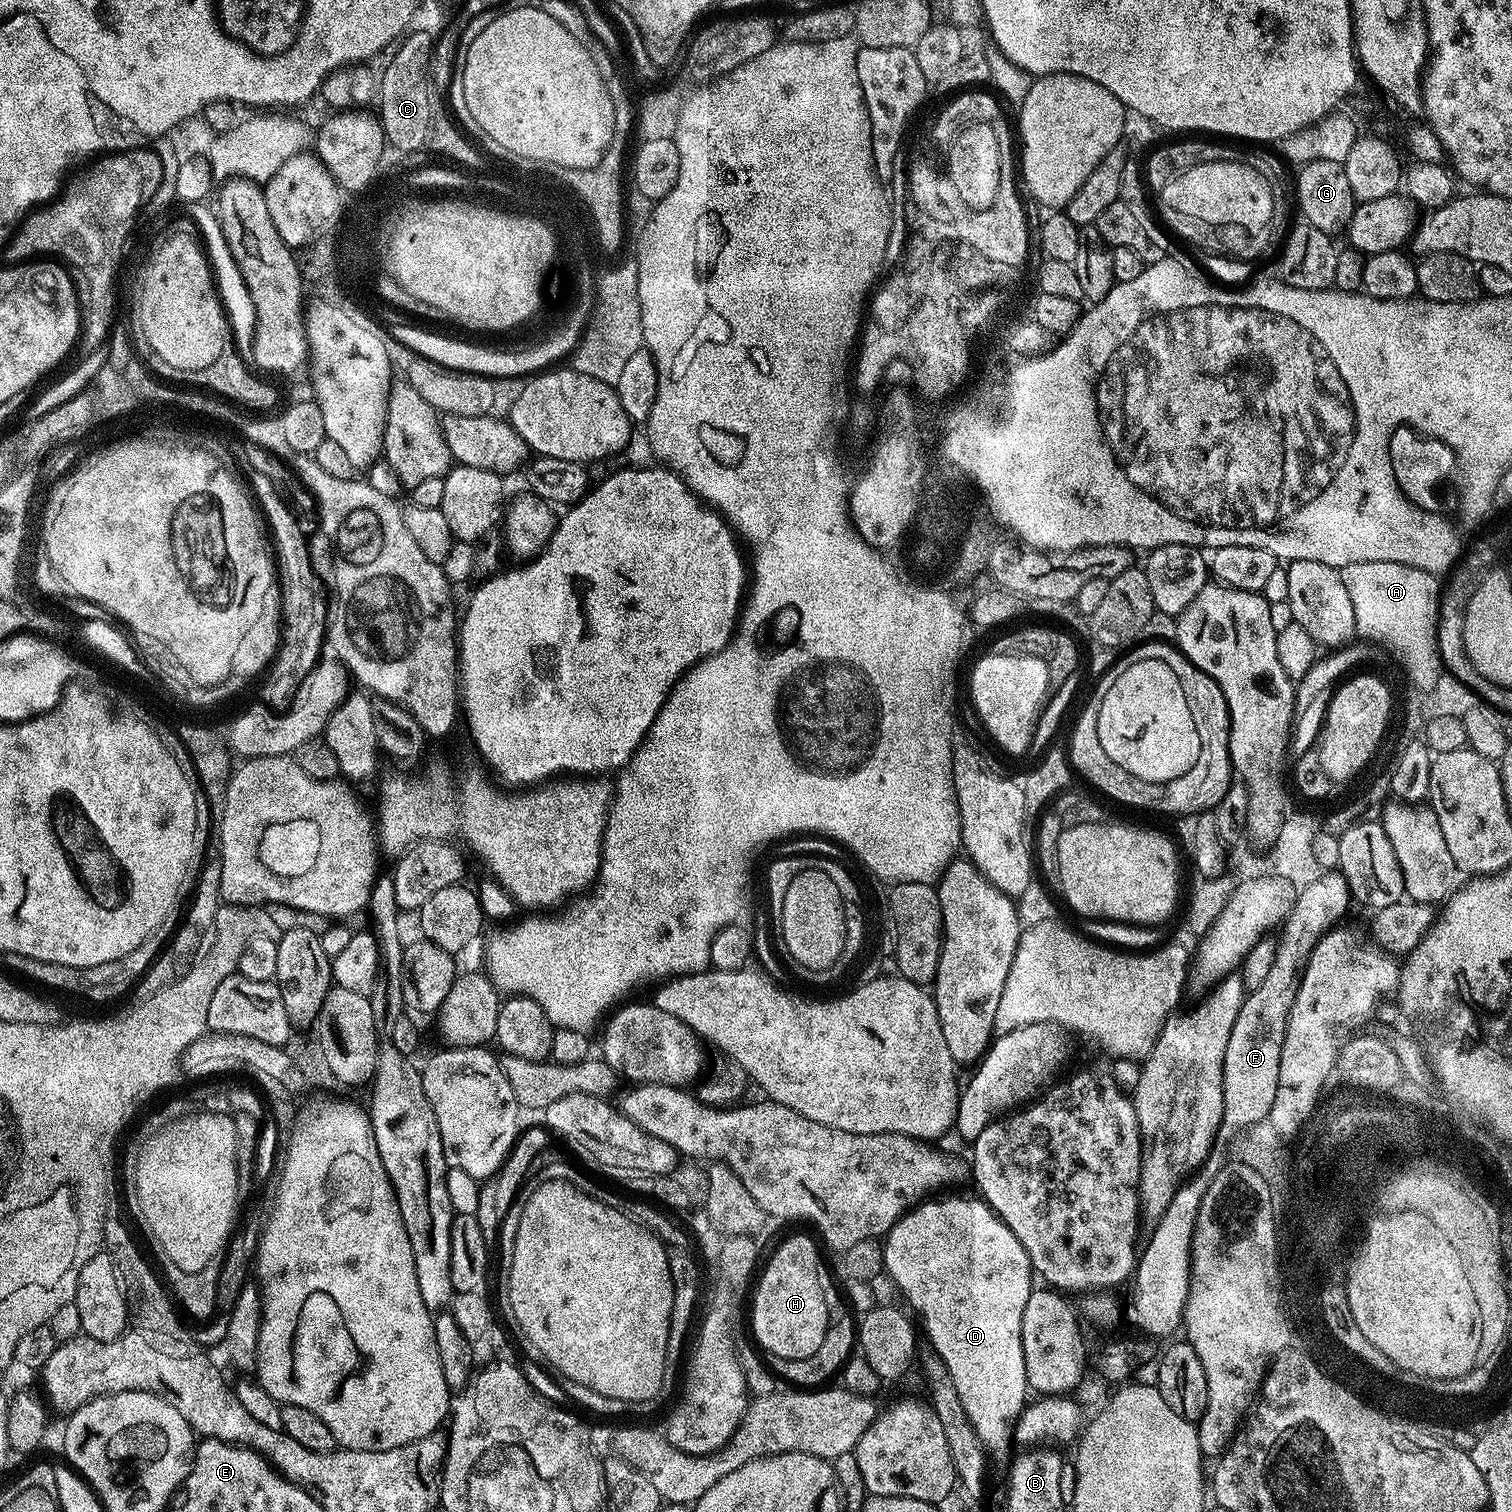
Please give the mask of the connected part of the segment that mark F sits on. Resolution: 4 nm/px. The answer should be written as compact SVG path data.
M1339 870L1321 871L1299 889L1296 904L1279 929L1276 953L1270 974L1266 974L1258 990L1248 992L1244 1004L1238 1010L1238 1018L1232 1027L1230 1042L1224 1046L1224 1089L1228 1091L1228 1116L1236 1108L1236 1116L1244 1116L1240 1108L1271 1110L1275 1091L1278 1090L1278 1066L1282 1058L1284 1032L1288 1028L1288 1015L1296 997L1304 965L1316 949L1316 943L1329 935L1333 927L1345 919L1344 911L1350 905L1348 882Z

